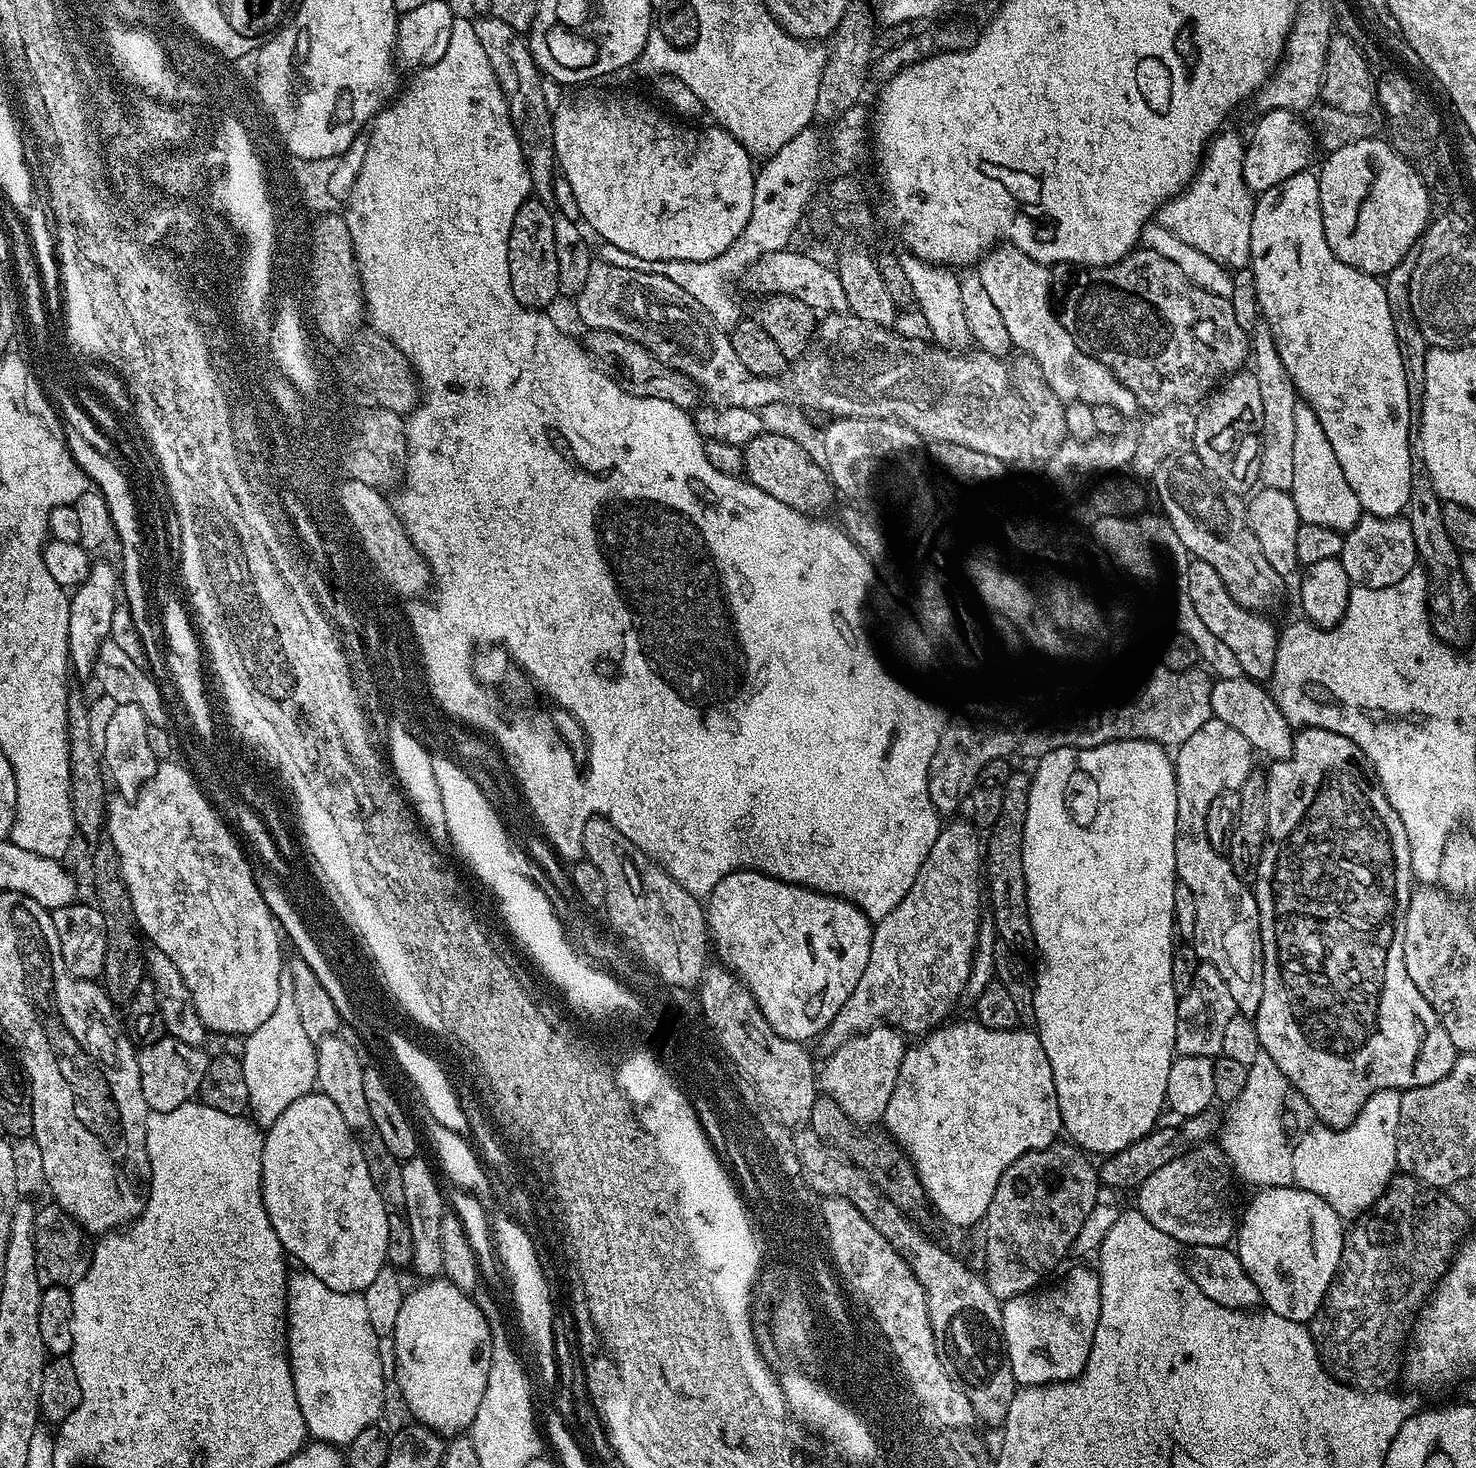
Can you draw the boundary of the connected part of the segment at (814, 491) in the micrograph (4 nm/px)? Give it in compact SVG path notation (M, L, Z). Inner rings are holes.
M763 431L756 438L750 438L742 451L748 483L758 486L758 490L766 490L770 498L786 502L786 506L805 514L820 514L834 497L832 480L825 467L814 462L810 454L802 450L793 439Z

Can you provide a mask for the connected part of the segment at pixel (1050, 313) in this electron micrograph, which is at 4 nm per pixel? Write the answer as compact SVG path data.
M1000 242L980 257L978 271L982 286L986 286L986 294L994 298L994 306L998 306L1012 340L1017 345L1021 344L1032 359L1038 362L1046 382L1061 400L1083 400L1091 405L1109 403L1125 414L1131 414L1138 408L1135 394L1112 373L1112 369L1081 348L1080 343L1068 333L1066 326L1062 326L1053 307L1049 265L1040 264L1013 244Z

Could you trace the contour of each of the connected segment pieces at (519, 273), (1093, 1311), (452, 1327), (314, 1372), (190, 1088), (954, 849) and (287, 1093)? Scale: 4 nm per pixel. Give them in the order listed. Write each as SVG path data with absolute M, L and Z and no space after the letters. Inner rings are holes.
M537 198L525 200L522 206L518 206L518 214L514 214L514 222L508 239L508 265L514 298L518 298L523 308L544 310L549 307L547 304L552 299L557 299L559 286L557 255L554 252L554 212Z
M1076 1268L1061 1284L1056 1284L1053 1288L1045 1287L1043 1290L1033 1290L1023 1296L1015 1296L1009 1300L1003 1301L1002 1304L1002 1330L1004 1331L1004 1351L1010 1358L1010 1366L1014 1370L1014 1378L1017 1385L1025 1388L1034 1388L1039 1384L1062 1384L1066 1380L1075 1380L1077 1376L1084 1373L1086 1362L1090 1358L1090 1350L1094 1342L1094 1330L1098 1326L1100 1317L1100 1307L1102 1306L1102 1294L1100 1293L1100 1273L1088 1268Z
M425 1279L401 1302L390 1343L396 1347L396 1384L405 1406L412 1411L411 1419L433 1428L445 1438L467 1433L478 1414L478 1406L482 1406L482 1394L486 1394L492 1353L490 1326L475 1299L449 1280Z
M296 1270L288 1277L288 1365L292 1371L294 1382L294 1394L298 1398L298 1410L302 1410L302 1418L308 1427L308 1435L313 1441L337 1446L347 1446L362 1434L362 1430L373 1427L384 1408L384 1360L380 1357L381 1337L376 1336L374 1327L370 1324L369 1311L366 1310L366 1302L363 1295L355 1292L339 1292L330 1290L322 1278L314 1278L314 1274L303 1270Z
M167 1034L158 1042L143 1045L139 1049L136 1061L142 1078L142 1094L151 1111L178 1110L178 1106L182 1106L199 1093L200 1083L210 1059L209 1053L204 1051L203 1047L186 1046L186 1042L178 1042Z
M969 821L947 823L925 862L922 862L922 870L918 870L918 878L914 878L914 886L910 886L906 898L902 898L902 902L898 902L898 906L894 906L886 918L875 921L866 970L862 970L858 986L854 986L850 998L846 998L842 1010L838 1010L834 1022L822 1037L822 1043L828 1050L840 1048L847 1040L877 1026L891 1026L904 1034L927 1034L941 1027L951 1017L948 1015L959 1002L960 995L969 991L982 927L980 900L982 904L984 850L978 835L976 826Z
M291 979L280 981L280 997L278 1006L274 1006L274 1014L270 1014L270 1018L266 1018L258 1030L247 1033L243 1040L242 1063L246 1074L246 1090L250 1090L248 1112L251 1119L266 1130L278 1118L278 1114L290 1106L290 1102L298 1102L298 1098L317 1087L316 1044L302 1027Z

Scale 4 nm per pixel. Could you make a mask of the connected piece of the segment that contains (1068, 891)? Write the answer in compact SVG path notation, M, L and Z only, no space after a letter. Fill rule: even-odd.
M1117 740L1111 744L1100 745L1094 749L1064 748L1047 751L1044 754L1036 772L1031 773L1032 786L1030 788L1030 802L1026 806L1026 830L1024 831L1024 845L1022 846L1022 870L1026 874L1026 898L1030 910L1030 922L1032 923L1032 939L1034 948L1040 951L1044 959L1044 973L1034 980L1032 993L1034 994L1034 1014L1036 1023L1034 1031L1039 1036L1042 1046L1046 1050L1046 1058L1050 1058L1050 1070L1054 1074L1054 1090L1058 1090L1058 1110L1060 1111L1060 1123L1063 1131L1068 1132L1067 1139L1085 1153L1097 1152L1100 1158L1110 1156L1113 1152L1121 1152L1126 1146L1138 1142L1143 1136L1147 1136L1153 1128L1157 1127L1160 1113L1166 1108L1168 1095L1166 1094L1166 1080L1170 1078L1170 1066L1176 1056L1176 1006L1178 997L1174 990L1174 982L1170 974L1172 965L1172 949L1174 947L1174 890L1178 883L1176 875L1176 859L1174 858L1174 838L1178 826L1178 786L1176 785L1176 765L1169 749L1150 740Z

